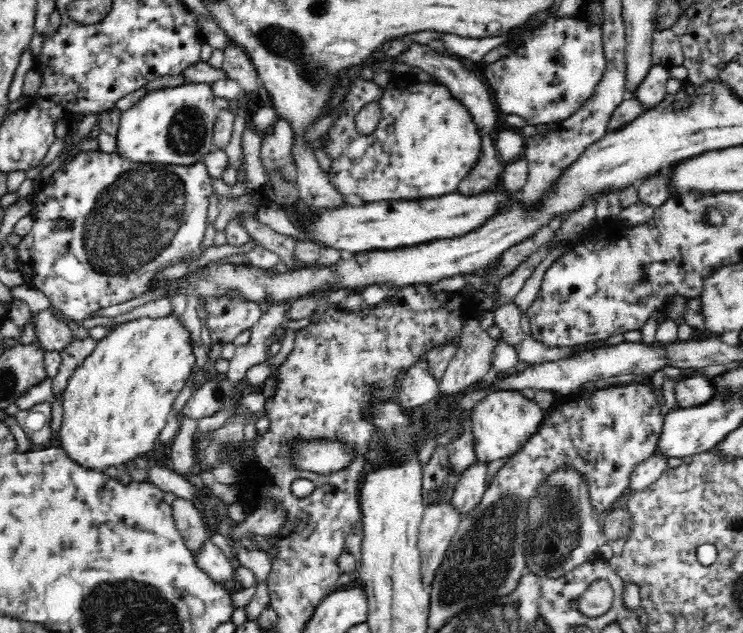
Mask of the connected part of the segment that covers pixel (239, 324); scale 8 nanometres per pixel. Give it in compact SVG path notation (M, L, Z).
M212 299L203 300L208 312L210 350L206 366L221 359L221 348L243 331L250 330L263 316L259 304L248 300Z

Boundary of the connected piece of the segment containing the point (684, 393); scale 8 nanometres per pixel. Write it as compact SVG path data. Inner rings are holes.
M695 372L693 377L681 379L677 382L675 397L680 407L704 404L704 402L716 396L717 390L713 379L699 374Z

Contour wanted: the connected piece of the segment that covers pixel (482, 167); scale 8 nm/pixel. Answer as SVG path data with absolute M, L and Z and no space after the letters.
M481 134L481 139L480 159L457 188L457 192L462 195L474 196L486 192L487 188L498 181L498 177L503 173L505 163L497 155L492 138L490 135Z

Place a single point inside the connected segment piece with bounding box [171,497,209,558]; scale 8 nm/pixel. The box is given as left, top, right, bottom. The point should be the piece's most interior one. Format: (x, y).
(188, 520)

